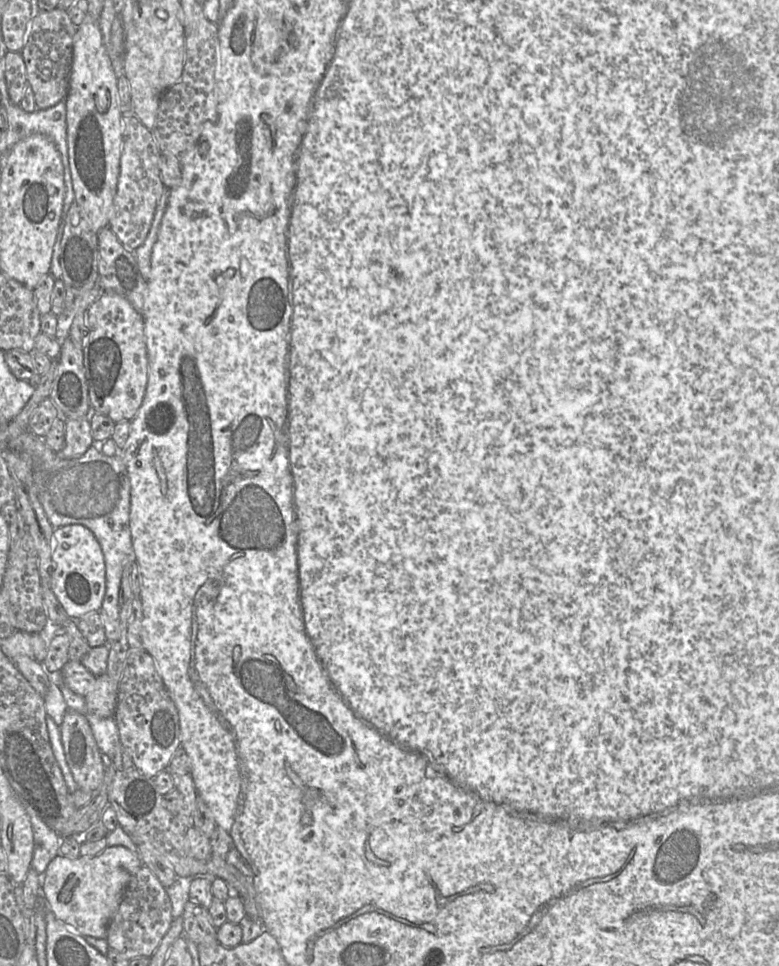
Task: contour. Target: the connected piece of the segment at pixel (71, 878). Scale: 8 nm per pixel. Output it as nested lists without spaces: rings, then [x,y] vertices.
[[[108,846],[94,857],[69,859],[59,852],[42,874],[42,894],[54,916],[81,936],[106,939],[108,925],[114,916],[131,877],[143,866],[138,854],[123,846]]]

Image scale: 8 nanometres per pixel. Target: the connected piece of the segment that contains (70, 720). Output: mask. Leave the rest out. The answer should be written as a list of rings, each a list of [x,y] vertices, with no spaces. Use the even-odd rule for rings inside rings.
[[[68,708],[59,727],[65,760],[75,783],[79,790],[95,791],[106,768],[86,716]]]

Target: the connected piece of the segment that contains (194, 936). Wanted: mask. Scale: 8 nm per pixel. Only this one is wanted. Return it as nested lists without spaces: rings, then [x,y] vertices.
[[[187,901],[182,913],[185,938],[191,939],[196,945],[215,945],[217,940],[217,928],[213,924],[208,909]]]

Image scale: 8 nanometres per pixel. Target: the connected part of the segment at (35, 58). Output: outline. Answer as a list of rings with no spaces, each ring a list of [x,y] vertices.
[[[58,8],[40,11],[31,21],[26,43],[20,53],[25,62],[27,82],[33,90],[38,110],[51,108],[67,96],[77,29],[78,26],[73,24],[67,11]]]

